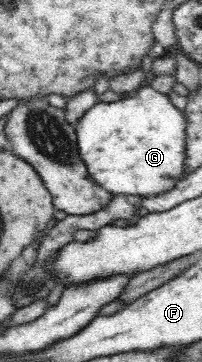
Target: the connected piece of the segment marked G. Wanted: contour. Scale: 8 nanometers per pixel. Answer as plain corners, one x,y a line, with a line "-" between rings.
146,83
134,94
112,103
97,103
84,113
74,126
79,159
87,167
90,179
93,177
95,183
99,183
111,195
156,196
173,188
184,173
186,125
185,115
173,105
170,97
158,93

